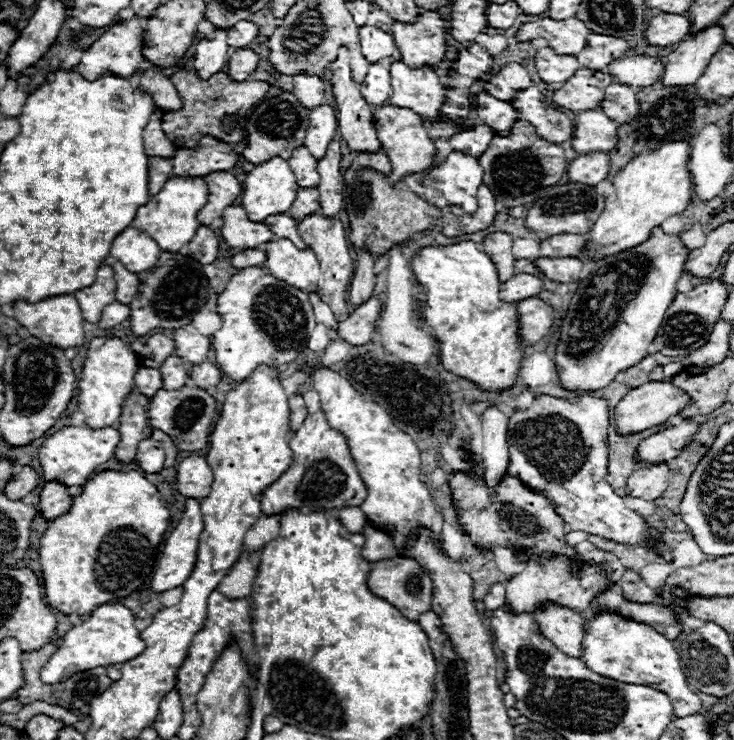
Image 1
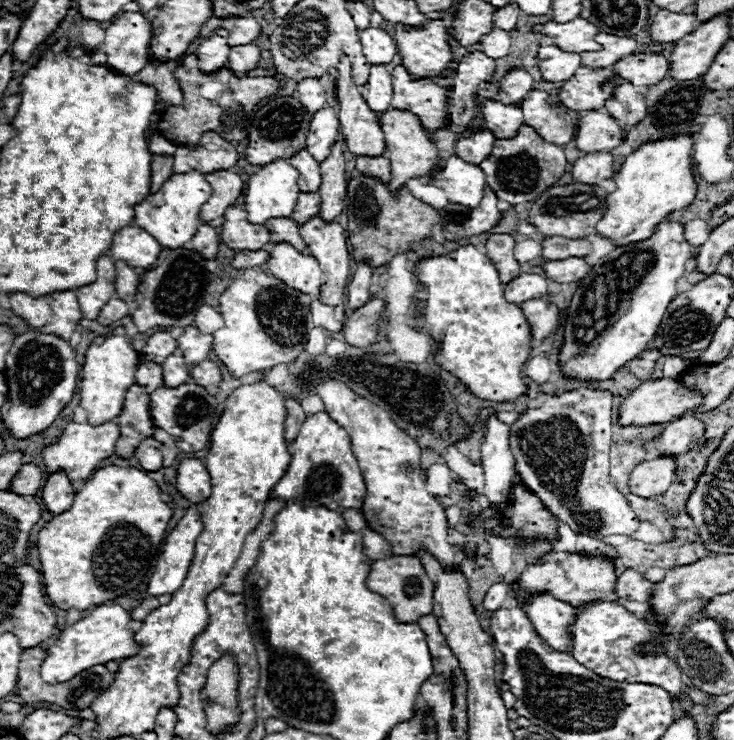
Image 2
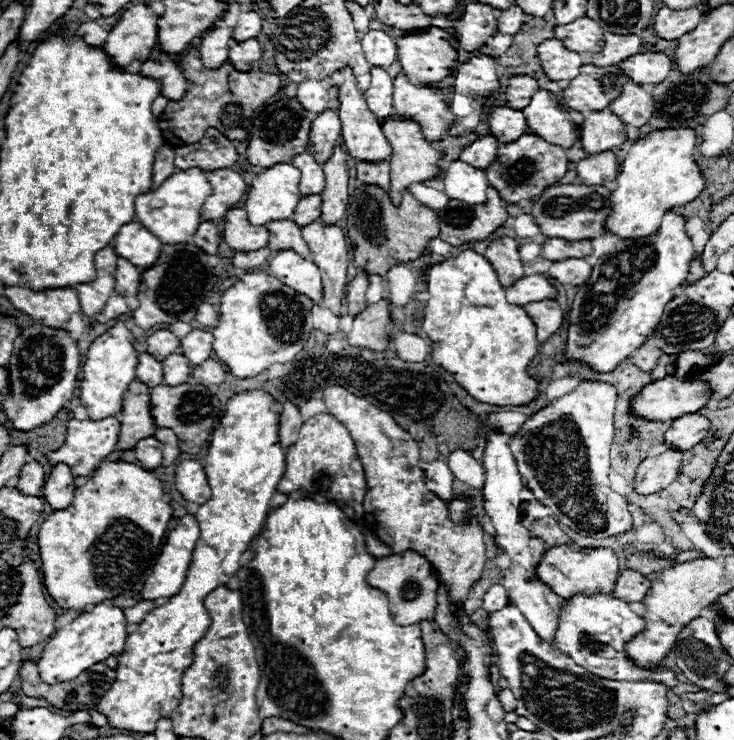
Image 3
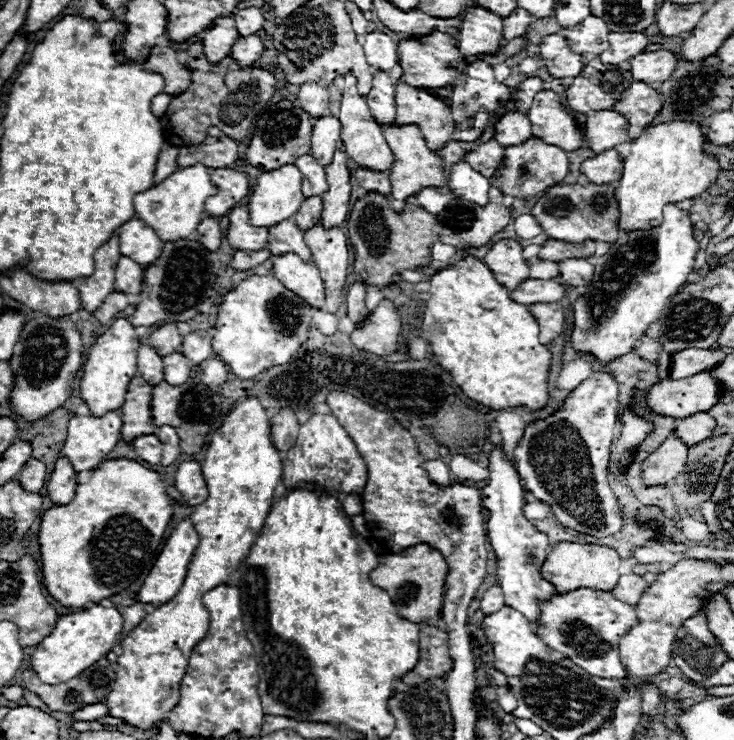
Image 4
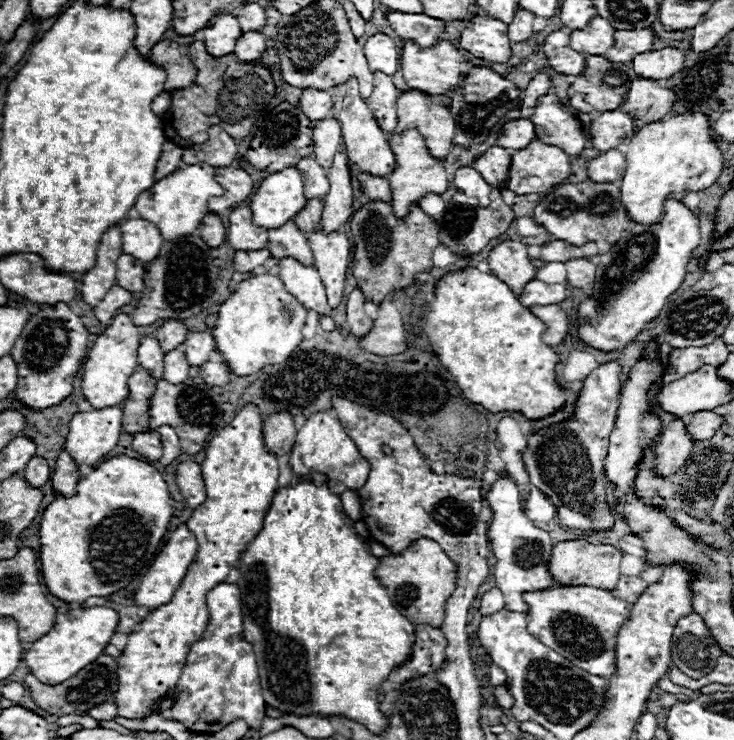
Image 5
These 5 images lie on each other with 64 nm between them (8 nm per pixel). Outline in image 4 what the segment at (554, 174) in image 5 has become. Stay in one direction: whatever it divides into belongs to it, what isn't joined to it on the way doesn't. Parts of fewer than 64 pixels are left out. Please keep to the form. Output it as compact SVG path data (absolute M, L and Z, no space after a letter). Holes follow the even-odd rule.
M532 138L526 140L524 144L506 148L506 158L498 168L496 176L492 178L492 186L500 188L502 194L510 194L514 198L528 198L546 192L554 184L560 184L568 172L570 172L570 162L562 148L546 144L540 138Z

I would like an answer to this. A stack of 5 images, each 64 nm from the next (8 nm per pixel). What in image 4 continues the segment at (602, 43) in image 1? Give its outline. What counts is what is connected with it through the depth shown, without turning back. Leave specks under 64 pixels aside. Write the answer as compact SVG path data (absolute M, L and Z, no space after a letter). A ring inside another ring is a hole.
M610 32L610 48L600 54L604 64L620 64L628 58L642 54L648 46L648 38L642 32Z

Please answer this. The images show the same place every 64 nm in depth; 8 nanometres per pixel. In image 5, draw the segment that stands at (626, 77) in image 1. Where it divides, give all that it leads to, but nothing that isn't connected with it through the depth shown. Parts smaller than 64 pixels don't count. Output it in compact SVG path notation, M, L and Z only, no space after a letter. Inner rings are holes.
M670 46L644 52L644 56L636 56L636 60L632 60L632 66L636 68L636 74L640 78L666 80L684 68L684 52Z

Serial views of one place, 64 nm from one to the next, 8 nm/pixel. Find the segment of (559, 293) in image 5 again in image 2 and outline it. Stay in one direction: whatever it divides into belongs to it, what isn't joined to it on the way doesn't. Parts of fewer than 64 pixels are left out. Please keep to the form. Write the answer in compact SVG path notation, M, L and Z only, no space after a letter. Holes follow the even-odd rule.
M520 274L504 288L504 298L514 304L522 304L534 298L544 298L546 294L548 294L548 284L546 278L540 274Z

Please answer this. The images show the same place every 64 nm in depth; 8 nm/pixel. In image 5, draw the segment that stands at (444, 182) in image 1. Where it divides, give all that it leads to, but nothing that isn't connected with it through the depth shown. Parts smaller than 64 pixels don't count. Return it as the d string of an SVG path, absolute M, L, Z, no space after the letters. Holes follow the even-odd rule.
M464 166L464 168L458 168L456 170L456 178L454 178L454 186L464 192L466 196L470 198L478 198L478 204L482 208L486 208L490 204L490 184L480 176L478 170L470 168L470 166Z

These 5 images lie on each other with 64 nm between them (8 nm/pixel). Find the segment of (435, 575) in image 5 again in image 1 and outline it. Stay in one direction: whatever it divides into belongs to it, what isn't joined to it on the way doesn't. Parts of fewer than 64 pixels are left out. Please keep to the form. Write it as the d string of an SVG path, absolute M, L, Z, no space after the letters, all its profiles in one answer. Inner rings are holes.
M388 558L372 564L372 572L368 574L368 588L376 592L376 596L384 596L398 612L402 612L408 620L418 620L420 614L428 612L432 600L432 580L424 574L420 564L414 558Z

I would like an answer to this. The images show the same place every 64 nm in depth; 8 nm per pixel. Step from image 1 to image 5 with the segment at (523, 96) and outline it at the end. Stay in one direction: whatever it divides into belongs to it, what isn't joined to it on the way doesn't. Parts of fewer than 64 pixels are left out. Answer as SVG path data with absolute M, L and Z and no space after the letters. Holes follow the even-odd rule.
M554 94L538 100L536 112L530 120L536 124L536 136L544 140L544 144L564 148L568 156L580 156L580 152L586 148L582 124Z

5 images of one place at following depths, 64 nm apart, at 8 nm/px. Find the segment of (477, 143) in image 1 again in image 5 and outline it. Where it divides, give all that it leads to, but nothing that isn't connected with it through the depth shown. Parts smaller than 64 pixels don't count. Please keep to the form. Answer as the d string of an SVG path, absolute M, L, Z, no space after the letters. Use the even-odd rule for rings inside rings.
M492 146L472 164L472 168L476 168L484 176L484 180L492 184L492 188L504 190L510 178L510 164L512 164L512 154L508 152L508 148Z

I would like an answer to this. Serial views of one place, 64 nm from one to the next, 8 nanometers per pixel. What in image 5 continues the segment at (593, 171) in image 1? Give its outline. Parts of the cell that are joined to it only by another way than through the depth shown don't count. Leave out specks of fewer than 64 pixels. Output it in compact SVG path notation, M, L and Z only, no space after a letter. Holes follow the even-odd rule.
M608 150L588 164L588 176L594 182L620 182L626 172L626 158L618 150Z

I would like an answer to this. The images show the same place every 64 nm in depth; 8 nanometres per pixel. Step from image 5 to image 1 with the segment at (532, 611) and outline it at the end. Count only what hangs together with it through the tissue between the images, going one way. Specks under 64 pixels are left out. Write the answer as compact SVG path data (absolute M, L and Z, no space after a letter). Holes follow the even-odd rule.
M598 610L594 616L586 620L586 634L582 640L582 654L580 660L596 674L628 682L628 684L646 684L656 690L662 690L668 694L674 706L674 716L690 716L696 714L702 706L700 698L688 688L686 676L680 666L680 656L674 650L672 642L666 640L662 634L658 634L652 626L626 620L620 614Z

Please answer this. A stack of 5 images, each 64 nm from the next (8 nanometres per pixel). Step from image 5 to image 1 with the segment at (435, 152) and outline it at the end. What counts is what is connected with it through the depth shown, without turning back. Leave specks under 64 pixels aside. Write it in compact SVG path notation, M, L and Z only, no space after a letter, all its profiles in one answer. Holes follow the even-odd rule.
M394 62L390 66L390 82L390 102L394 106L410 108L432 124L438 122L444 104L444 88L432 68L412 70L402 62Z

